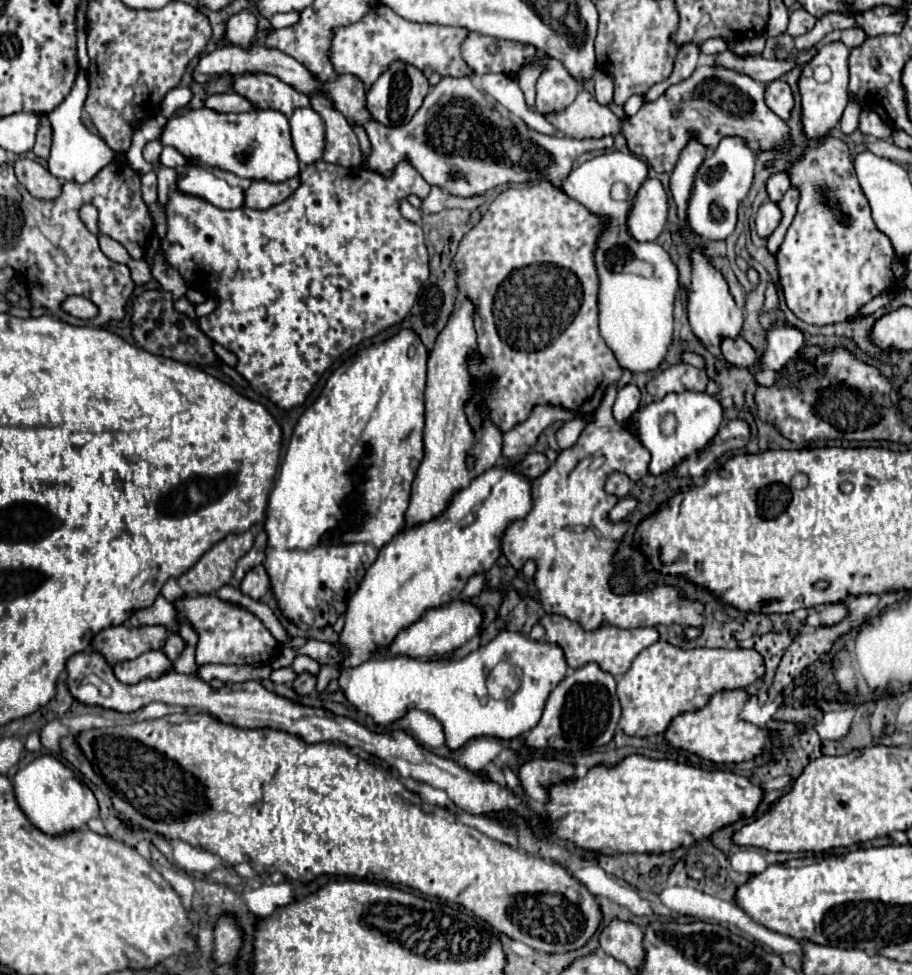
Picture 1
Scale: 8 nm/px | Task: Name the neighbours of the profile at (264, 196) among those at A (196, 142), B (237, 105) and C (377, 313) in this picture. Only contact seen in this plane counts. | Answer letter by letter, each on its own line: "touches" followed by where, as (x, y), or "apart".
A: touches (274, 182)
B: apart
C: touches (276, 203)

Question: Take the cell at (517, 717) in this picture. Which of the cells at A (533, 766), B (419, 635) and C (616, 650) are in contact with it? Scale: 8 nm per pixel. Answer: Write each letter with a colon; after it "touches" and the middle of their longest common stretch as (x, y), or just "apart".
A: apart
B: touches (411, 656)
C: touches (562, 650)

